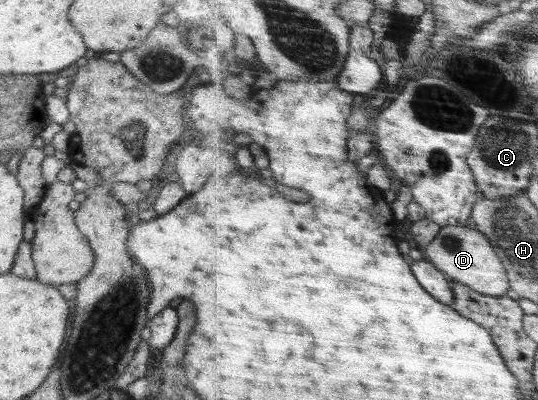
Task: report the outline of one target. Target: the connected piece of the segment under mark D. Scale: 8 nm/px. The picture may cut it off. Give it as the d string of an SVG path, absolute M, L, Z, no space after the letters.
M473 224L443 227L438 237L426 246L425 257L441 269L453 282L468 285L472 290L486 295L507 296L511 289L509 272L501 256L486 233Z

